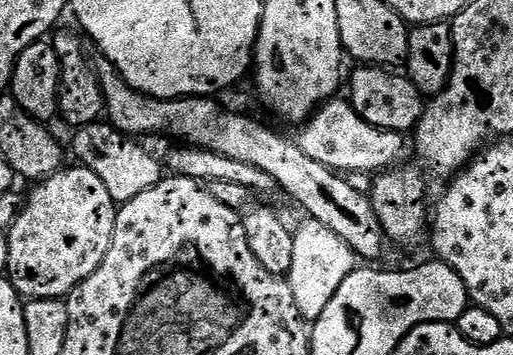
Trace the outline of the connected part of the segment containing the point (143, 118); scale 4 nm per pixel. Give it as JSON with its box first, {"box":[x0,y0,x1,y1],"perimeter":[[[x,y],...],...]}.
{"box":[92,54,388,262],"perimeter":[[[98,54],[92,60],[94,73],[98,75],[100,90],[102,91],[102,107],[104,116],[109,123],[120,129],[125,136],[146,138],[142,136],[154,136],[157,132],[172,132],[180,136],[182,141],[200,148],[209,148],[210,151],[220,154],[224,158],[236,158],[236,162],[245,162],[247,166],[256,166],[256,170],[264,170],[264,174],[272,174],[276,178],[279,189],[287,192],[300,207],[306,211],[305,215],[316,222],[324,222],[332,234],[336,234],[350,247],[355,257],[363,256],[363,261],[378,262],[382,251],[388,245],[388,237],[380,226],[380,218],[376,218],[376,210],[372,206],[369,195],[365,191],[353,188],[345,175],[339,174],[333,168],[316,162],[316,158],[308,158],[304,150],[300,150],[297,139],[281,136],[270,128],[265,128],[258,120],[250,116],[241,116],[238,112],[229,112],[217,104],[217,99],[209,96],[184,96],[181,100],[161,100],[155,96],[146,96],[143,92],[137,92],[135,88],[123,76],[119,76],[112,62],[108,58]]]}

